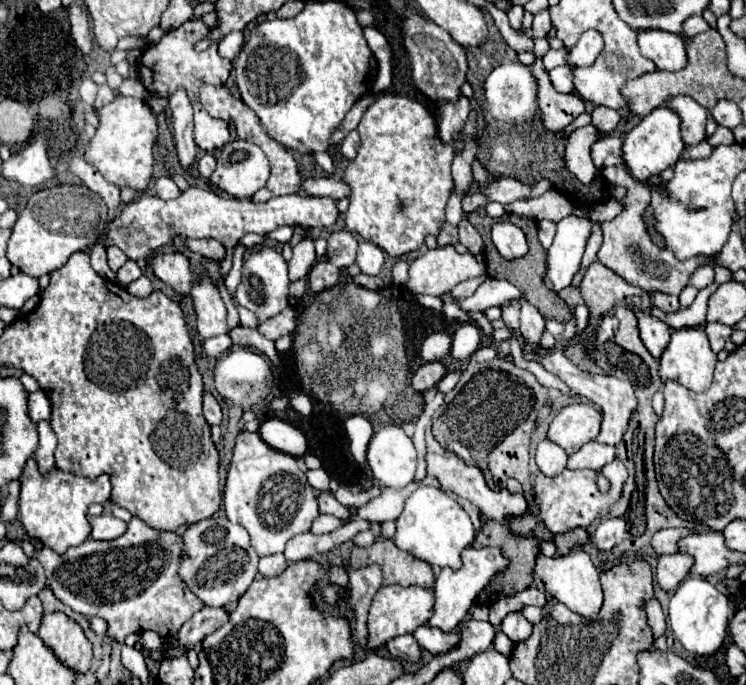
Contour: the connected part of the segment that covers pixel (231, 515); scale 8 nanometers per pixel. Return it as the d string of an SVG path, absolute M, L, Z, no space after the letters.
M240 432L236 438L232 464L226 476L224 510L230 522L246 528L258 556L284 552L286 542L296 534L308 532L312 520L316 520L320 514L316 490L308 484L304 472L298 468L296 458L268 446L258 432Z

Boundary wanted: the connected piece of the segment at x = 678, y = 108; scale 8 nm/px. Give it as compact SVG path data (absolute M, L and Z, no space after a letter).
M674 96L664 102L666 108L672 108L680 116L680 130L682 130L682 140L688 144L698 144L704 140L706 134L706 116L708 110L700 106L696 100L690 96Z

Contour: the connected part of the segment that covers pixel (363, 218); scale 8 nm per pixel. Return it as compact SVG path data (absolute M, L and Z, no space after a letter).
M384 92L366 108L358 124L358 132L362 138L360 152L348 164L342 178L350 186L350 206L344 214L344 220L350 232L356 232L364 240L376 244L390 258L400 258L412 250L418 250L428 234L440 234L444 208L454 192L450 166L456 156L456 142L440 140L436 118L422 102L390 92Z

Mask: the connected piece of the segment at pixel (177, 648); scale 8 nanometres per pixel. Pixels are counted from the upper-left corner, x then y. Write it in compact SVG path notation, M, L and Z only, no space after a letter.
M132 518L128 530L120 538L108 542L88 538L82 546L68 548L62 556L42 546L36 550L36 558L46 570L48 586L54 596L74 612L104 618L108 624L106 636L110 640L120 642L128 634L152 630L162 638L160 652L166 658L178 658L186 654L186 648L178 644L178 630L204 608L204 602L188 592L188 586L180 580L178 566L182 560L182 546L184 540L178 532L154 530L144 520Z

